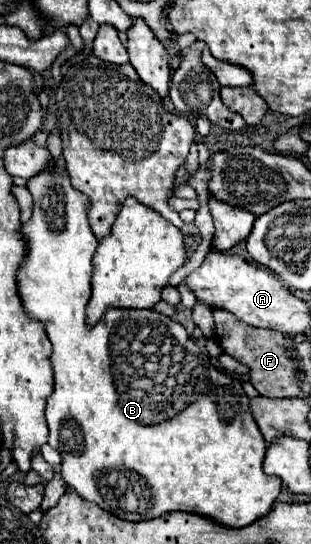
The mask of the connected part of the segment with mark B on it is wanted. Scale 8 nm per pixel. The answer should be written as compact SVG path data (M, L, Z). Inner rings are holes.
M53 158L51 166L41 170L37 176L29 178L27 190L33 196L33 216L29 218L29 222L21 224L21 228L19 228L23 240L27 242L27 254L25 254L23 264L17 270L17 290L19 290L19 298L23 300L25 314L31 320L39 320L39 322L43 318L45 334L47 334L49 342L53 344L51 364L55 370L55 390L46 400L45 418L49 424L49 444L61 452L63 480L81 498L95 502L103 510L111 512L113 516L131 520L131 522L151 520L151 518L157 518L171 510L183 510L183 512L207 516L225 528L243 528L243 526L259 520L261 516L269 514L271 506L275 504L275 500L281 492L281 480L277 476L267 476L265 472L261 472L267 442L263 440L263 436L249 412L249 398L245 396L241 382L233 380L231 376L213 368L209 364L209 356L187 336L185 328L155 310L107 310L103 320L99 320L99 324L89 328L86 323L86 306L91 296L89 290L91 289L91 274L93 274L93 254L98 246L98 240L93 236L89 218L87 218L91 200L71 186L63 158Z

